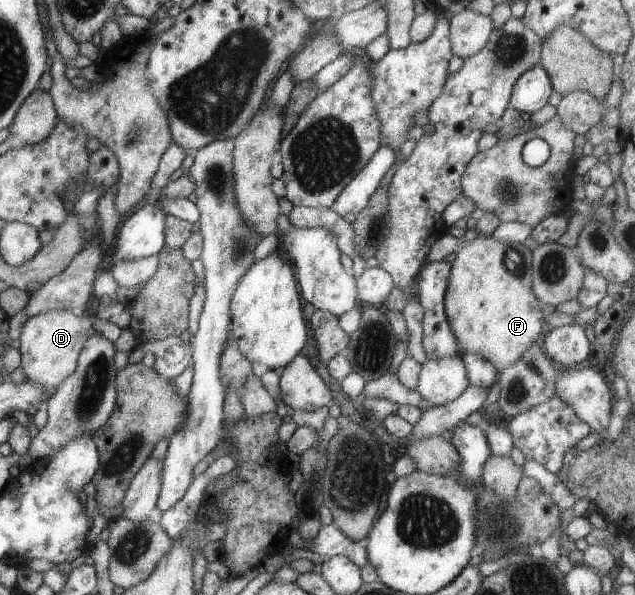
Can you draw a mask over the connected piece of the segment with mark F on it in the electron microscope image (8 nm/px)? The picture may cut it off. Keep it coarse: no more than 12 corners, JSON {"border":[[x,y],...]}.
{"border":[[455,246],[443,295],[461,353],[515,363],[546,328],[531,252]]}

